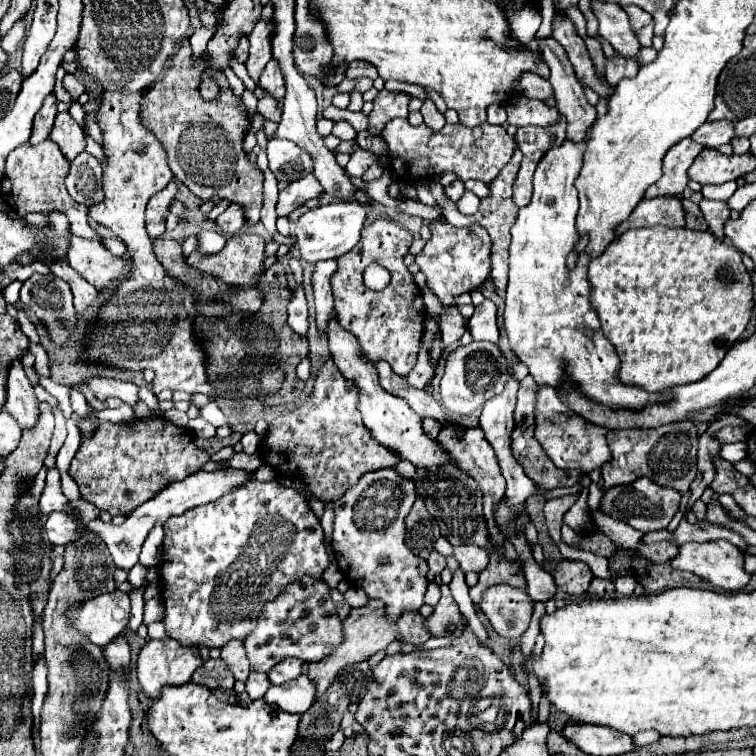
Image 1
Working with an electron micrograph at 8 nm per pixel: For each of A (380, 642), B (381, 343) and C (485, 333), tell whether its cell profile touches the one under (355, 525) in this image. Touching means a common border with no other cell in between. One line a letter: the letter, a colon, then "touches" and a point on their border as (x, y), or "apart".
A: touches (384, 611)
B: apart
C: apart

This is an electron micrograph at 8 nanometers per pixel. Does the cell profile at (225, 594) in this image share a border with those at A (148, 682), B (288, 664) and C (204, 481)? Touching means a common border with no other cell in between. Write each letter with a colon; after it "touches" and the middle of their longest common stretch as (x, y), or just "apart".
A: touches (182, 644)
B: apart
C: touches (206, 503)

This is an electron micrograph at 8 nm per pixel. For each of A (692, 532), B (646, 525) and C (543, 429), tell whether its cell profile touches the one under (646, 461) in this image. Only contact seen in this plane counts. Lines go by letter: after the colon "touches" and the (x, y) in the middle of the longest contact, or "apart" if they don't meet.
A: apart
B: touches (649, 479)
C: touches (608, 448)

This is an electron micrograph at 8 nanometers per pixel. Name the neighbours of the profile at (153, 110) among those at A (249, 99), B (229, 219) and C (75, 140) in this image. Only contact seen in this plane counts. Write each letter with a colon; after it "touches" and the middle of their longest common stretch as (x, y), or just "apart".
A: touches (244, 108)
B: touches (240, 210)
C: apart

